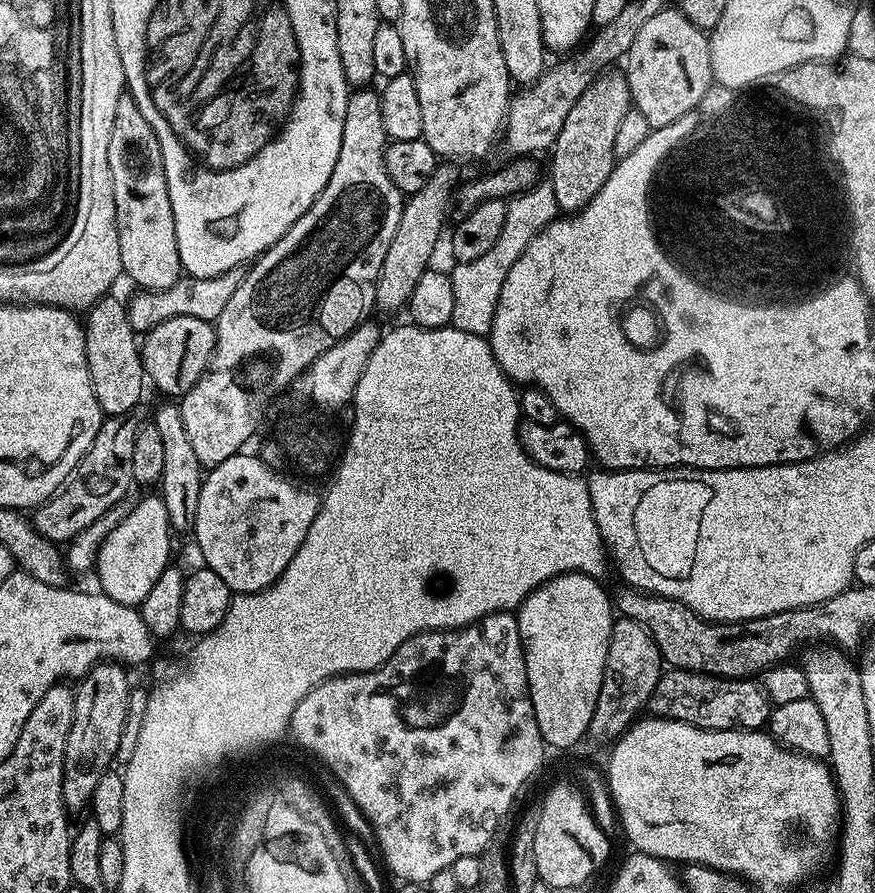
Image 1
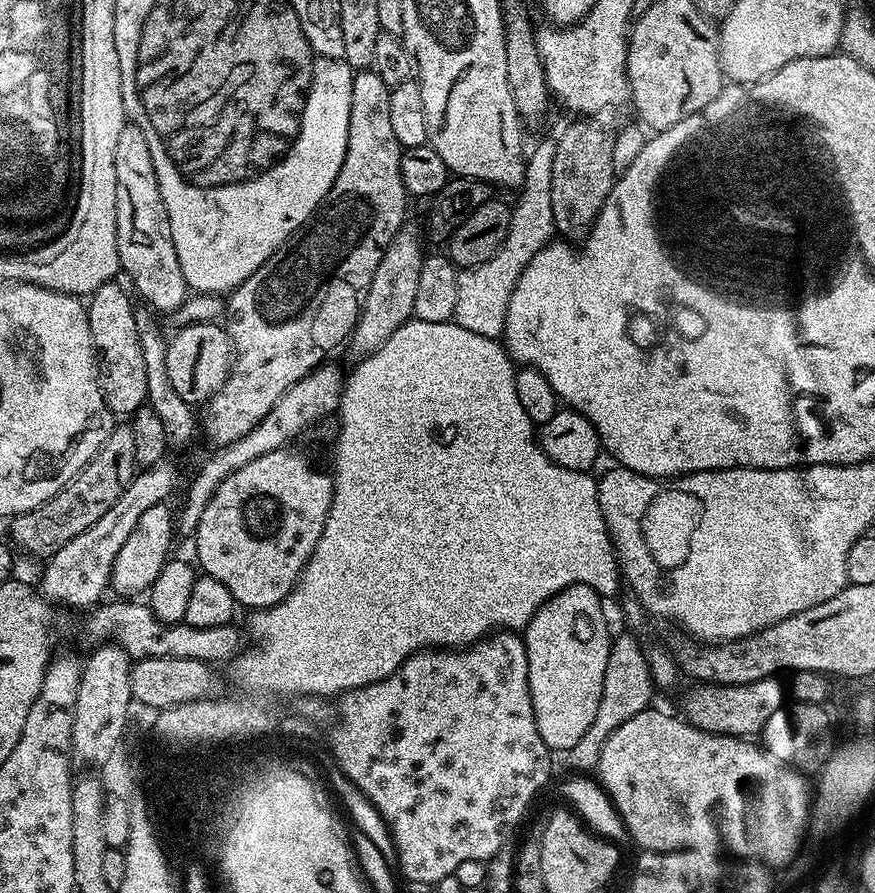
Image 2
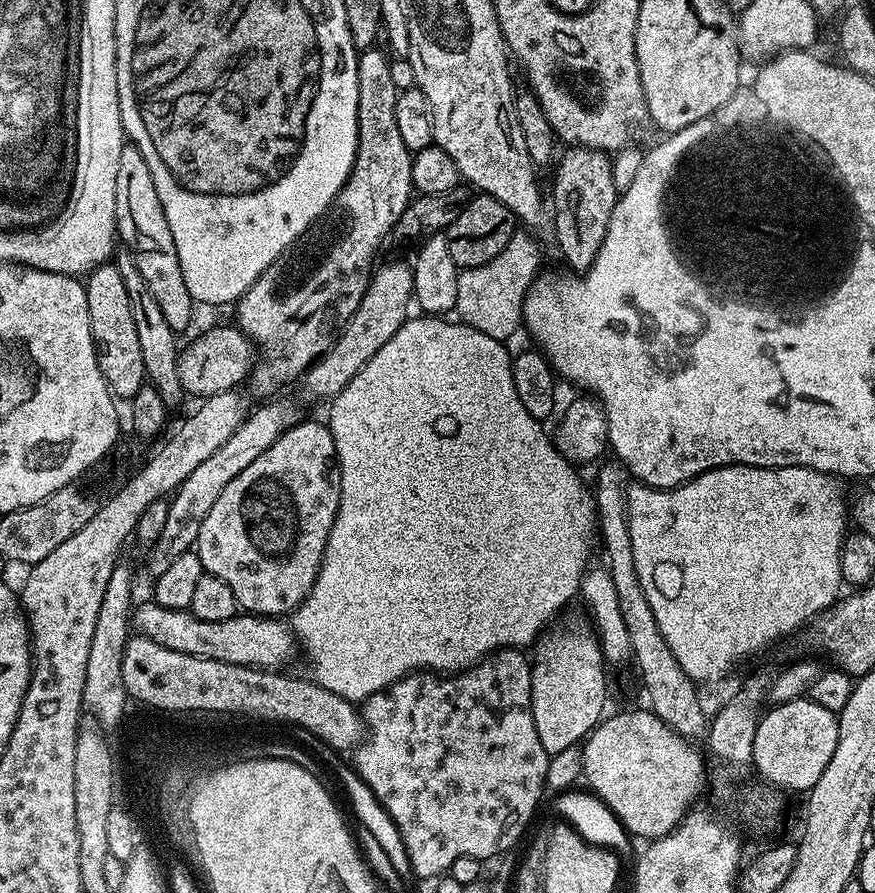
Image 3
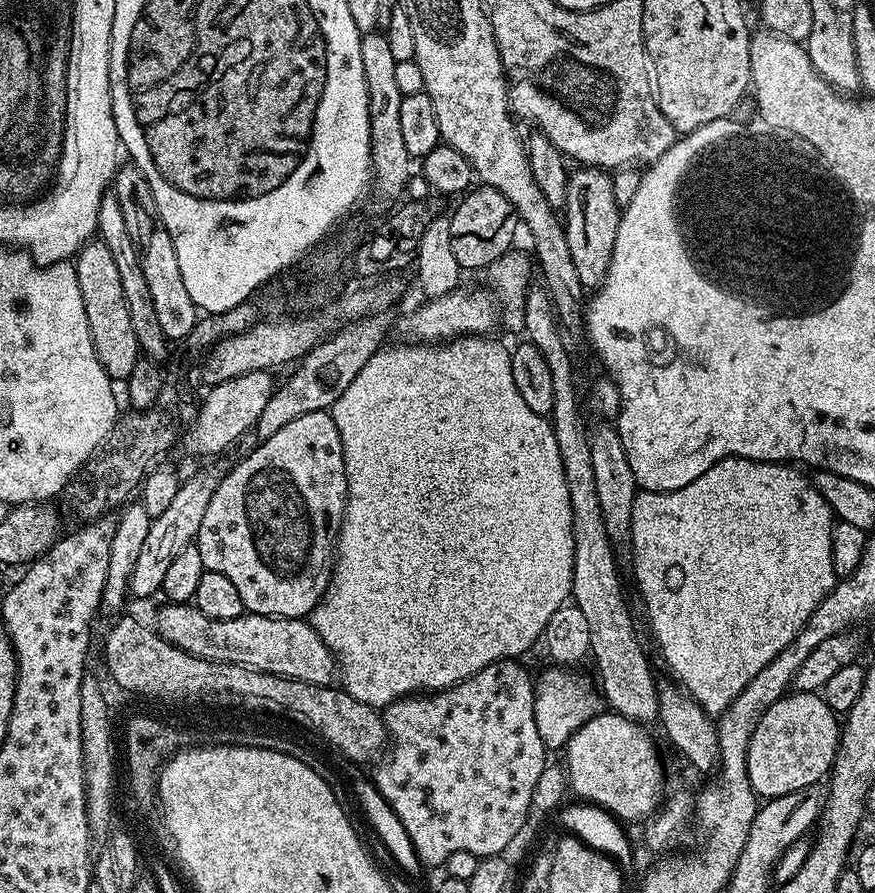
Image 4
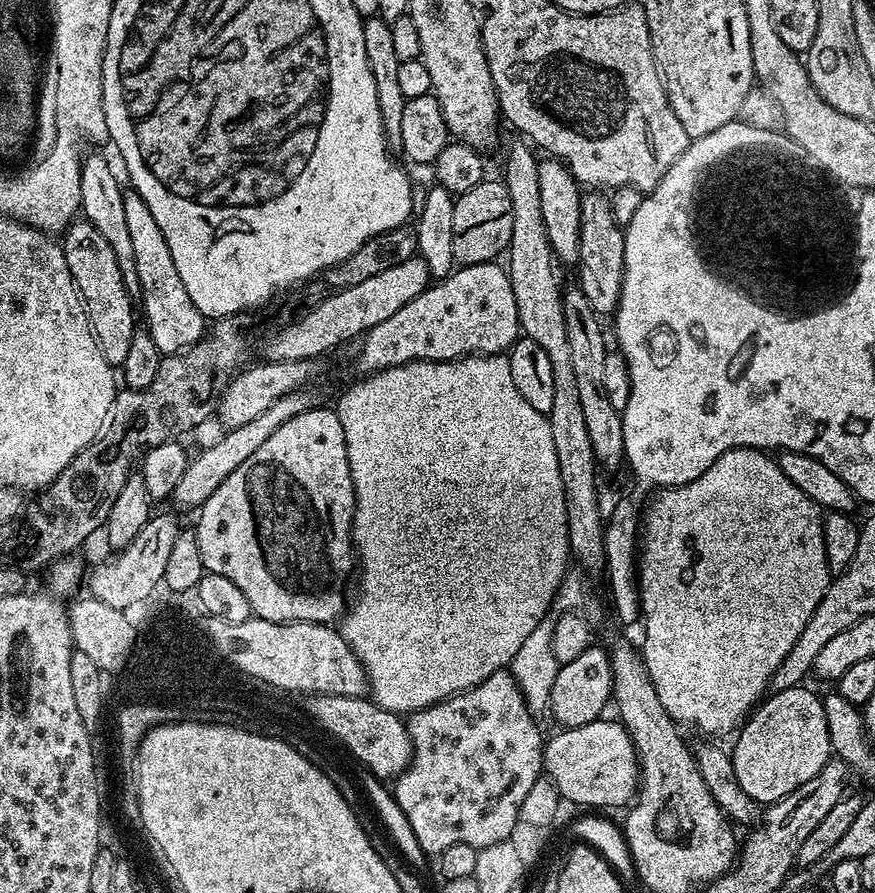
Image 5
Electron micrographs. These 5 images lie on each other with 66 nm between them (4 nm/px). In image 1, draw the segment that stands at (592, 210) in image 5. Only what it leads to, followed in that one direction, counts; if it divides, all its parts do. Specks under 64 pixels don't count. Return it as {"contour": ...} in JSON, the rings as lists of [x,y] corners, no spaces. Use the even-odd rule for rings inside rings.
{"contour":[[[608,70],[596,77],[574,102],[556,140],[551,144],[552,165],[549,168],[547,165],[546,176],[554,186],[556,207],[561,213],[575,214],[585,208],[612,173],[613,163],[617,159],[614,138],[632,103],[627,75],[623,71],[614,71]]]}

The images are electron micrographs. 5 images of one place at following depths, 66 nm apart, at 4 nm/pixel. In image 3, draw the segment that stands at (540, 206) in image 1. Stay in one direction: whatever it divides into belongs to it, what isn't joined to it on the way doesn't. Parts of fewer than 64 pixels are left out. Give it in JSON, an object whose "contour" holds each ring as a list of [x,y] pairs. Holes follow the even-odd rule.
{"contour":[[[517,234],[506,242],[502,254],[498,254],[488,264],[465,268],[458,278],[458,298],[454,309],[455,315],[474,330],[490,334],[490,338],[501,342],[521,331],[524,319],[524,299],[535,282],[540,265],[541,245],[531,234]]]}

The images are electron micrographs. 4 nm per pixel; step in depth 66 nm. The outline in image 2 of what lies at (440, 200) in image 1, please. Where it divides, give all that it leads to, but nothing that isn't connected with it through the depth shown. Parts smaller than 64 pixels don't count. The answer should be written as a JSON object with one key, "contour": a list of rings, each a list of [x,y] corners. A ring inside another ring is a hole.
{"contour":[[[408,222],[396,231],[395,238],[386,246],[382,262],[378,262],[378,270],[374,270],[374,278],[370,278],[368,292],[360,306],[360,317],[357,318],[356,328],[350,337],[350,345],[357,352],[357,357],[363,358],[371,352],[377,352],[390,338],[390,334],[394,334],[394,330],[413,319],[418,277],[422,275],[422,262],[426,255],[423,243],[425,241],[422,239],[421,229],[419,232]]]}

